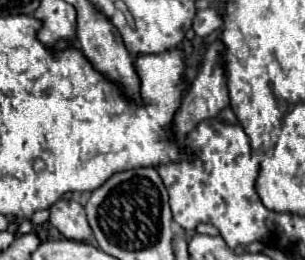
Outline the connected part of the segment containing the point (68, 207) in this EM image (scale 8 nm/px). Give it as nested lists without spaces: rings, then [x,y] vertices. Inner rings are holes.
[[[59,199],[49,209],[49,223],[57,227],[67,239],[87,241],[91,237],[91,227],[85,219],[85,209],[77,201]]]

